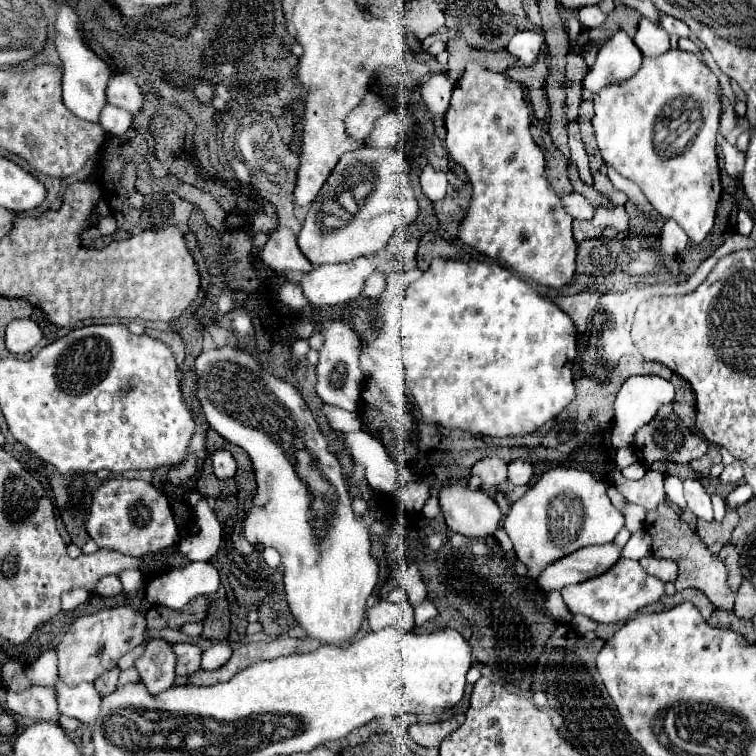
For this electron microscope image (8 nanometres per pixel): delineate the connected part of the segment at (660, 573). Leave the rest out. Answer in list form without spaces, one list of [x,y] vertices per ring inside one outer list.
[[[653,555],[649,557],[643,557],[641,561],[641,567],[645,567],[645,571],[661,581],[675,581],[677,577],[677,563],[675,561],[669,561],[669,559],[657,559]]]

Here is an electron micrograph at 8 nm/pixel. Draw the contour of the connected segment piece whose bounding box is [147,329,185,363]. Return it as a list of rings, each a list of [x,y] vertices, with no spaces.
[[[147,329],[147,335],[157,337],[157,339],[161,339],[163,343],[167,343],[167,345],[169,345],[169,349],[173,351],[173,355],[175,355],[175,359],[177,359],[177,363],[181,363],[181,361],[183,361],[183,357],[185,357],[185,345],[183,345],[183,341],[181,341],[181,337],[179,337],[177,333],[173,333],[173,331]]]

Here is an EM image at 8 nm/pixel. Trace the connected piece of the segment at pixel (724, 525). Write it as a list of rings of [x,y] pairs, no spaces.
[[[729,511],[725,515],[725,519],[721,523],[717,521],[697,521],[697,535],[701,537],[701,541],[705,543],[705,547],[717,555],[721,551],[721,547],[725,543],[729,543],[729,537],[731,537],[731,531],[737,527],[739,523],[739,515],[737,511]]]

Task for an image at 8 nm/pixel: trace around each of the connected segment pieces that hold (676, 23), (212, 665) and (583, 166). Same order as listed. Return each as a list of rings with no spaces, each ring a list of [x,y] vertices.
[[[663,15],[661,27],[663,27],[669,35],[679,35],[679,37],[689,37],[689,35],[691,35],[691,31],[689,31],[689,27],[687,27],[685,23],[681,23],[679,19],[669,17],[669,15]]]
[[[217,643],[211,649],[207,649],[201,657],[201,669],[219,669],[223,667],[231,657],[231,647],[227,643]]]
[[[569,123],[569,149],[571,149],[571,161],[577,165],[579,175],[585,185],[591,185],[591,171],[589,171],[589,159],[585,145],[581,141],[579,123]]]

